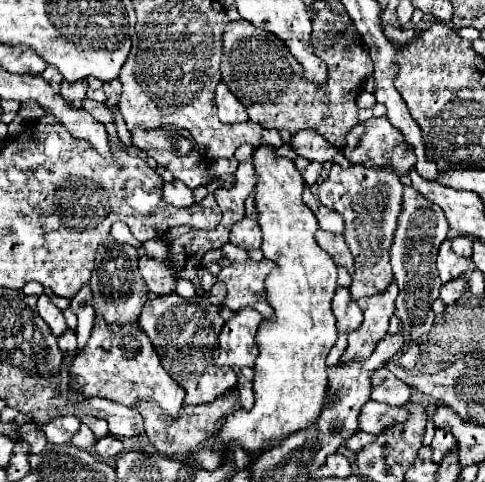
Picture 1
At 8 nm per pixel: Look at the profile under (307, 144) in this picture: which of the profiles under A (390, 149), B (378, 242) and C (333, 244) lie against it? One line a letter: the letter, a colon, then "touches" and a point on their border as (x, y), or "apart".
A: touches (345, 156)
B: touches (342, 166)
C: apart

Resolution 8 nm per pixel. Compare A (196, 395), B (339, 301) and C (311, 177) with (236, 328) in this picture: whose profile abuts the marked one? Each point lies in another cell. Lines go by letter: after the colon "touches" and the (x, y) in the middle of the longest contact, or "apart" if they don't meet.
A: touches (217, 349)
B: apart
C: apart

